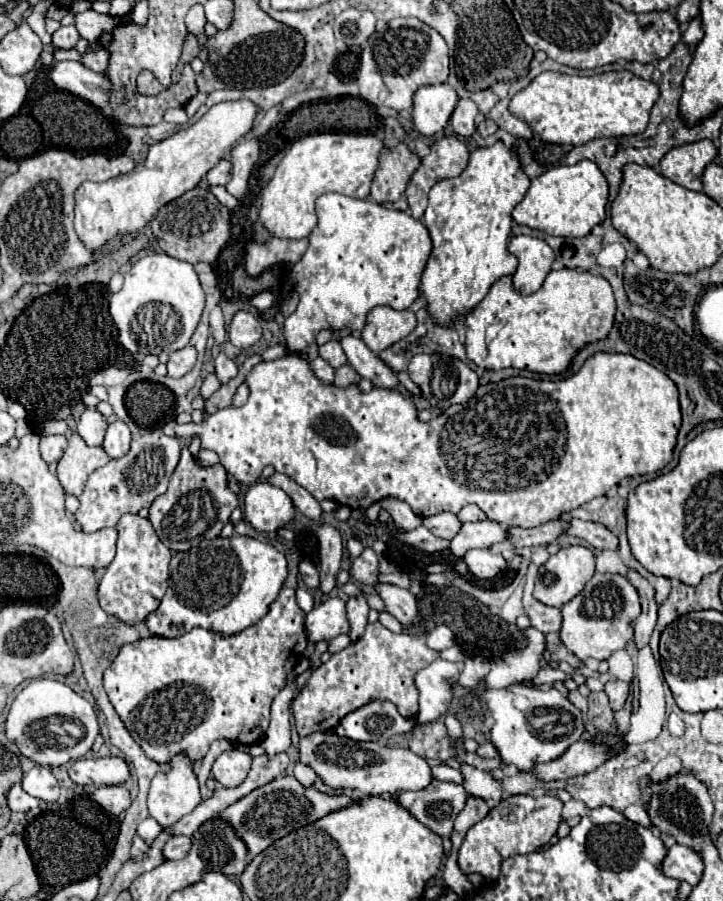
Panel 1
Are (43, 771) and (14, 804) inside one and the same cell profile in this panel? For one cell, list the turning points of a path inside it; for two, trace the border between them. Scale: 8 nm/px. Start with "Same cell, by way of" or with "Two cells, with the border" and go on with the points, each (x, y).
Two cells, with the border (21, 783), (23, 790), (25, 790), (25, 792), (27, 792), (29, 796), (34, 796), (35, 798), (38, 798), (41, 801), (41, 804)

